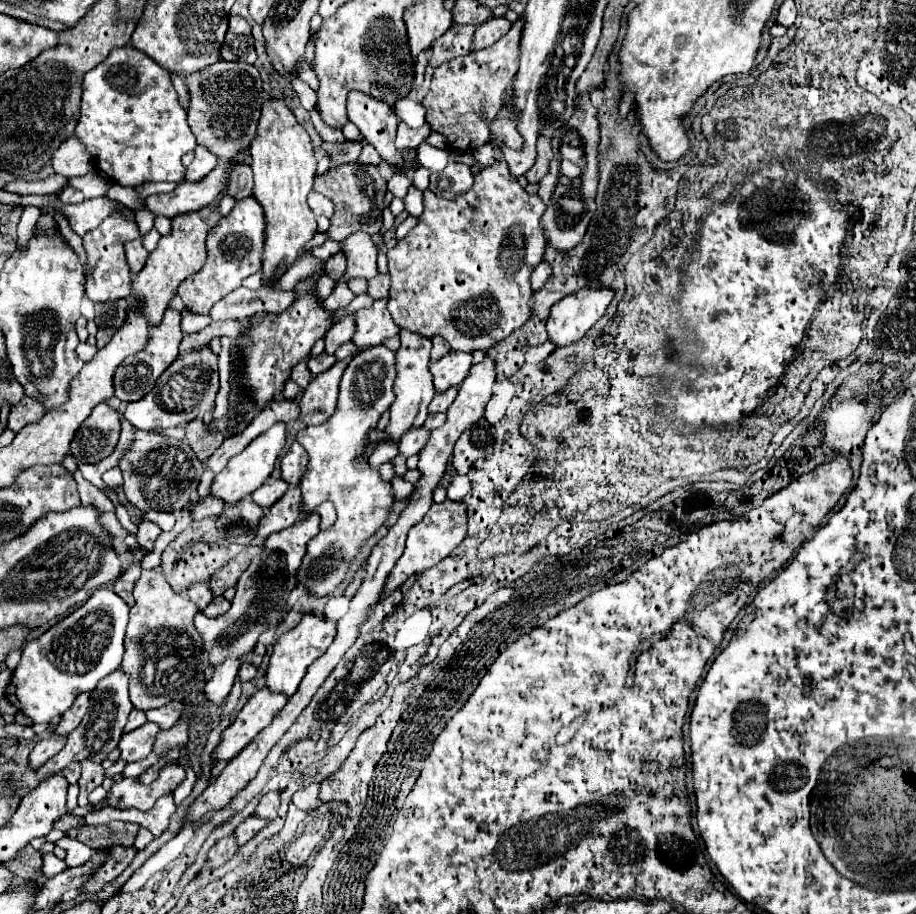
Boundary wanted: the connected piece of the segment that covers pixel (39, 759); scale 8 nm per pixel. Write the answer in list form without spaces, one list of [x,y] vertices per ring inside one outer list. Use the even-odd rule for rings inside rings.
[[[50,736],[50,738],[40,740],[34,746],[34,750],[30,752],[30,756],[28,756],[28,766],[32,770],[40,768],[46,760],[50,760],[52,756],[56,756],[64,748],[64,744],[66,744],[66,738],[62,738],[62,736]]]

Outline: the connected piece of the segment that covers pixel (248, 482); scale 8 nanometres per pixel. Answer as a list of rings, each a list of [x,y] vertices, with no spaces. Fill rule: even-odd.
[[[282,422],[274,424],[270,430],[266,430],[258,438],[254,438],[240,454],[236,454],[232,460],[228,460],[226,468],[220,474],[216,474],[216,478],[210,486],[212,496],[220,498],[226,506],[232,506],[232,504],[240,502],[244,496],[258,490],[266,482],[266,478],[272,474],[276,458],[280,456],[282,448],[284,448],[284,440],[286,440],[286,434],[284,434],[284,424]]]

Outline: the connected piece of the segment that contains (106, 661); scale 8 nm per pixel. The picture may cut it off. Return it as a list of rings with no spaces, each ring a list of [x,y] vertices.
[[[98,588],[92,598],[88,598],[76,612],[68,614],[64,620],[48,628],[42,636],[26,642],[22,650],[22,660],[12,672],[10,684],[6,686],[6,698],[24,712],[32,722],[52,722],[62,716],[82,692],[92,692],[108,672],[120,668],[124,656],[124,632],[128,624],[128,604],[110,588]]]

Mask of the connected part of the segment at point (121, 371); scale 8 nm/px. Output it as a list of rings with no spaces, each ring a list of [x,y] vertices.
[[[168,308],[168,312],[164,314],[162,322],[158,326],[148,328],[150,340],[144,346],[144,350],[140,350],[136,356],[128,356],[128,360],[124,360],[124,364],[120,364],[120,368],[116,368],[116,376],[112,378],[114,380],[114,396],[116,398],[120,398],[122,402],[140,400],[142,396],[146,396],[154,388],[154,384],[160,378],[160,374],[178,358],[178,346],[180,346],[180,340],[184,336],[184,332],[180,328],[180,318],[182,316],[180,316],[178,310]]]

